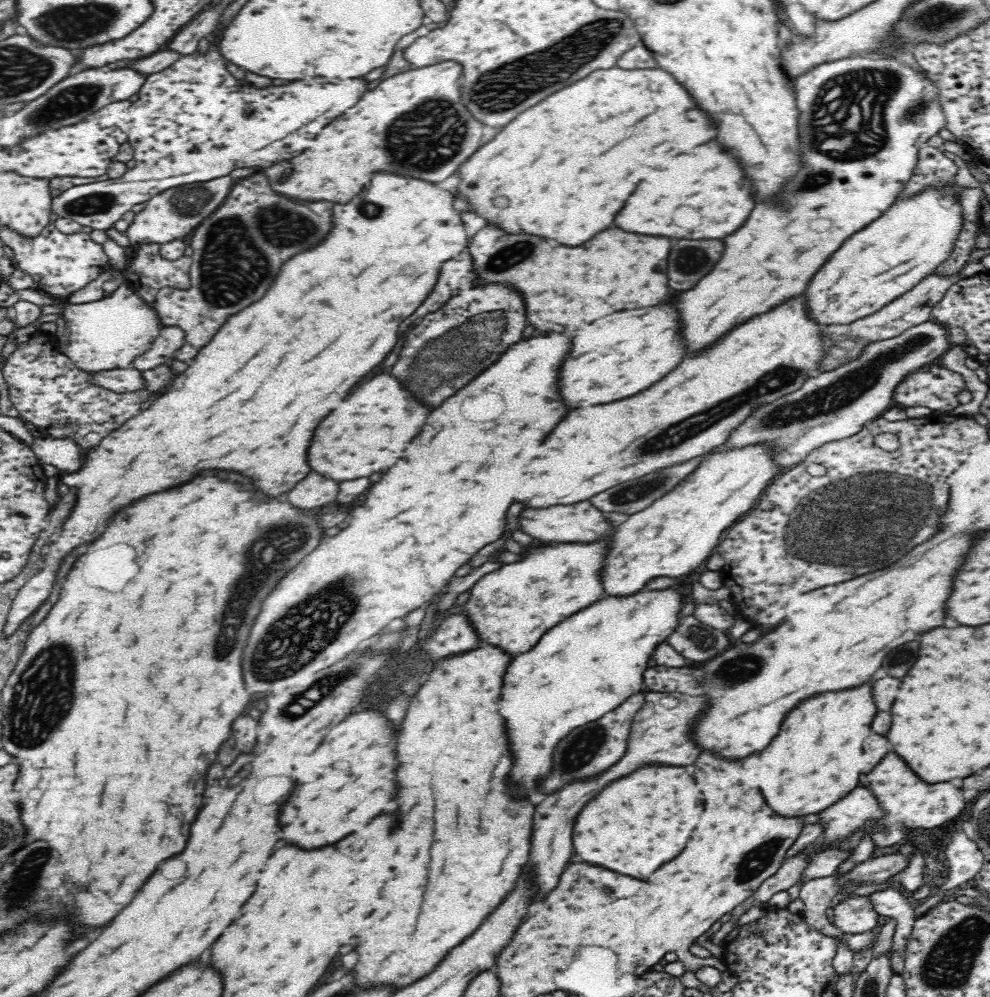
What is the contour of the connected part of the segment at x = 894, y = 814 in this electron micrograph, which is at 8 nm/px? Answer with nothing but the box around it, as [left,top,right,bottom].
[868,752,967,851]

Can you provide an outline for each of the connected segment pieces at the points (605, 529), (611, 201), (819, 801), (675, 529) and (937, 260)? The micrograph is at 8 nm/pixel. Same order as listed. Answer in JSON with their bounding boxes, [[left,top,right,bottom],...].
[[518,502,612,542],[460,68,718,246],[760,680,878,816],[606,441,787,594],[808,183,964,325]]

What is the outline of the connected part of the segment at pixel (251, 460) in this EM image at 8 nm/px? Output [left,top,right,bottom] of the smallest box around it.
[4,172,468,633]

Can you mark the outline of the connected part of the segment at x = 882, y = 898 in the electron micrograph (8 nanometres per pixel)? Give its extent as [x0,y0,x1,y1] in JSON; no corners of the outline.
[870,890,915,974]

